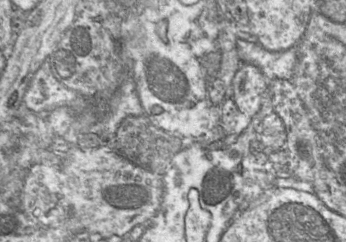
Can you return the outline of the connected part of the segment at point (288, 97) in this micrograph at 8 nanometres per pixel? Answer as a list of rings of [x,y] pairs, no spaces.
[[[269,80],[269,92],[272,97],[273,111],[280,117],[286,129],[285,149],[293,160],[293,177],[312,183],[316,173],[325,165],[320,140],[311,123],[309,114],[292,80]]]

